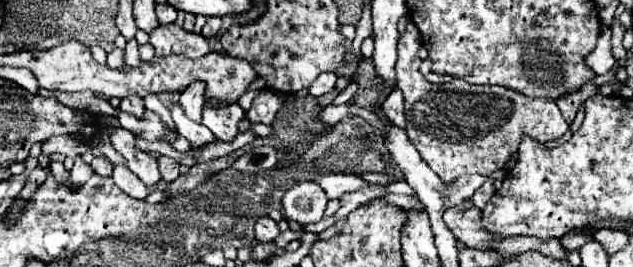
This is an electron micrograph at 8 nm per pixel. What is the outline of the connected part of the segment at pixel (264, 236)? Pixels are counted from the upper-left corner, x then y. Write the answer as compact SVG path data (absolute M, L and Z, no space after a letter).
M262 216L258 222L256 222L256 240L266 244L266 242L272 242L280 236L280 228L278 224L270 218L270 216Z

